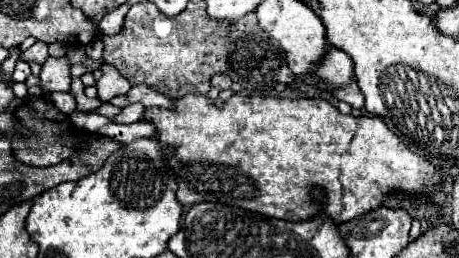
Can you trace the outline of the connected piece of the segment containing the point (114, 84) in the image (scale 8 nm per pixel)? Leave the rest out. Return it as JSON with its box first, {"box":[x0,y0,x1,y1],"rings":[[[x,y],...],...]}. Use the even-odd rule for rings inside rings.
{"box":[96,65,130,103],"rings":[[[102,65],[102,77],[98,79],[96,83],[96,89],[98,89],[98,99],[102,103],[108,103],[110,99],[118,97],[118,95],[124,95],[130,91],[130,83],[128,79],[124,79],[124,75],[118,73],[116,67],[112,65]]]}

